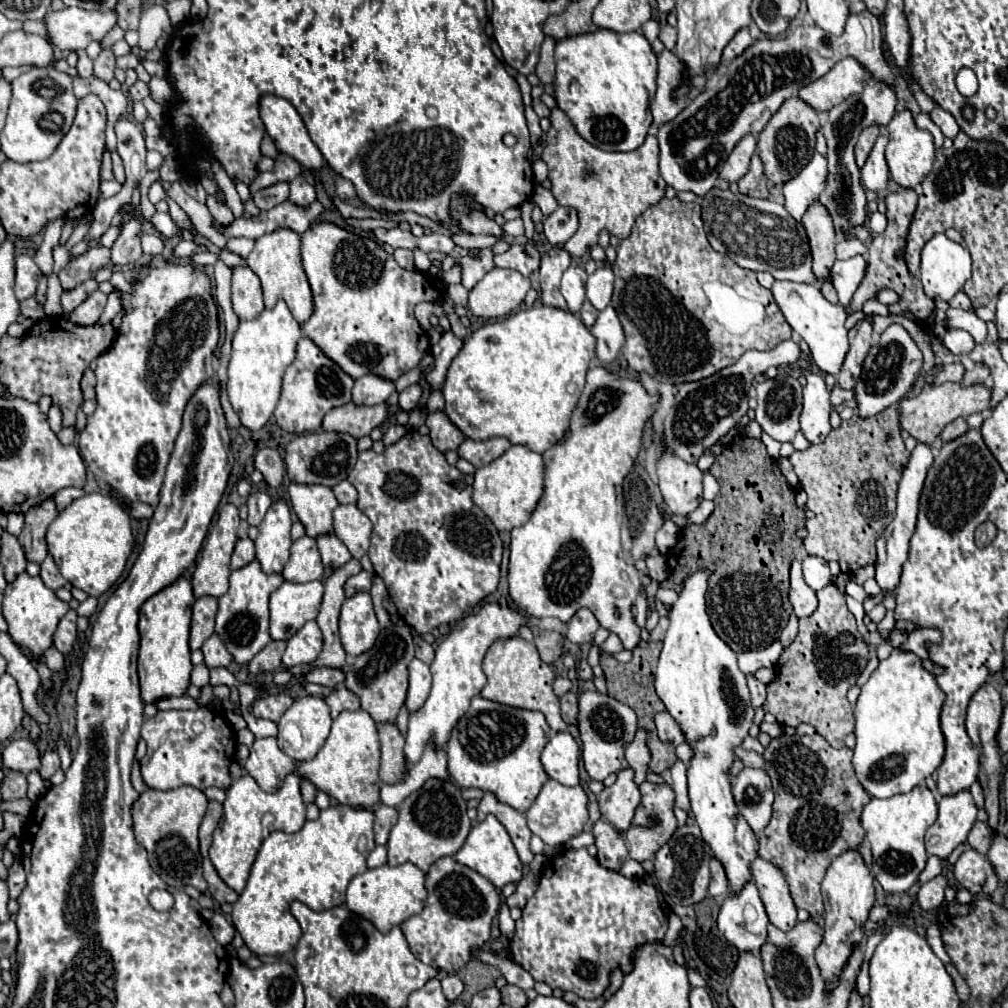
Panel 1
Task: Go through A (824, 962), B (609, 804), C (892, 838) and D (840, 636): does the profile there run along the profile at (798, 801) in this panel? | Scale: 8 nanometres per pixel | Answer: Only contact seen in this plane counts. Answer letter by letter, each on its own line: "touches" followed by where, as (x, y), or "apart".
A: touches (825, 874)
B: apart
C: touches (860, 819)
D: touches (828, 741)

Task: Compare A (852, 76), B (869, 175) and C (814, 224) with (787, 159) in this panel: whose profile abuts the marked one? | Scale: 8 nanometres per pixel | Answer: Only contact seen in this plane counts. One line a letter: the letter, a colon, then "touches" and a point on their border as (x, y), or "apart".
A: touches (807, 104)
B: apart
C: apart

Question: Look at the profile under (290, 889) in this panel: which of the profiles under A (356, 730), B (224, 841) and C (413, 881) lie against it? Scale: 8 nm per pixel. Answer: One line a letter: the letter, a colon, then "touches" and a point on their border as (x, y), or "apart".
A: touches (352, 807)
B: touches (260, 847)
C: touches (350, 881)

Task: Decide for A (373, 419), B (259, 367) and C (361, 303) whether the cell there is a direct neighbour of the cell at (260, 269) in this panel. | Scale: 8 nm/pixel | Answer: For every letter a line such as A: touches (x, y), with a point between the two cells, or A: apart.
A: apart
B: touches (288, 310)
C: touches (308, 281)

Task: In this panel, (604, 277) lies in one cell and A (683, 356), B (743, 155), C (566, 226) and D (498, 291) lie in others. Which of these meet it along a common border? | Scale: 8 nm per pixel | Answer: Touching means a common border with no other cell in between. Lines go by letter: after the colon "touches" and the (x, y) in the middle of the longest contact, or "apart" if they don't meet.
A: touches (613, 286)
B: apart
C: apart
D: apart

